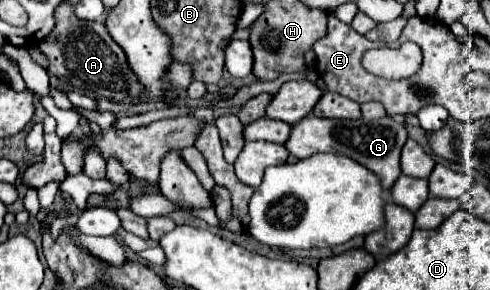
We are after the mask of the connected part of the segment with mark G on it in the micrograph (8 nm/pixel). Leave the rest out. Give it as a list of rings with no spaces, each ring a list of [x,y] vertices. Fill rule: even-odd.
[[[309,114],[307,118],[299,120],[291,126],[291,138],[287,138],[285,148],[289,154],[297,158],[309,158],[315,152],[339,152],[343,156],[355,158],[359,164],[369,168],[381,178],[381,184],[389,190],[393,182],[399,178],[399,154],[407,140],[407,130],[403,124],[391,120],[389,116],[381,120],[367,122],[363,118],[359,120],[329,120],[329,118],[315,118],[315,114]]]

